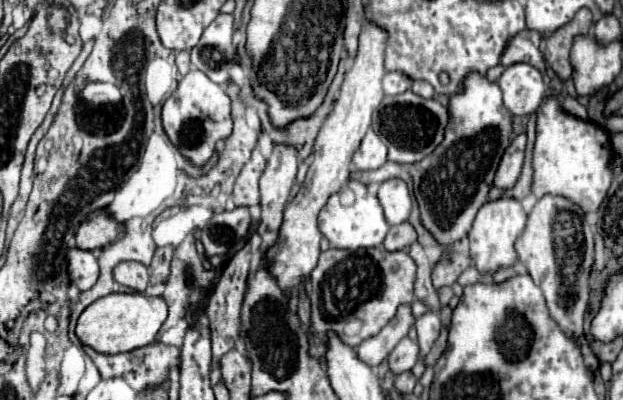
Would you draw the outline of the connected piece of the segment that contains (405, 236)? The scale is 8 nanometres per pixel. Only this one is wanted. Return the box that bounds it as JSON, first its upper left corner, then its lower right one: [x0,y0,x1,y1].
[384,222,416,252]

